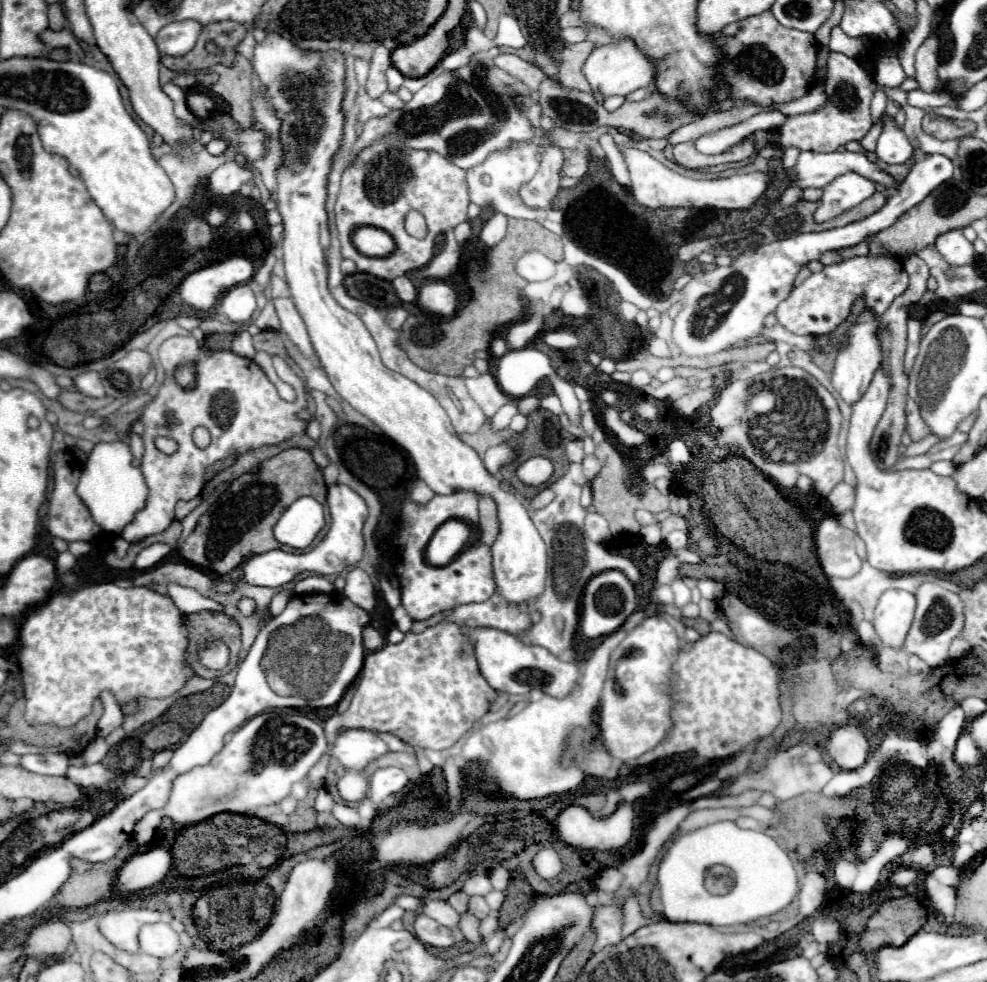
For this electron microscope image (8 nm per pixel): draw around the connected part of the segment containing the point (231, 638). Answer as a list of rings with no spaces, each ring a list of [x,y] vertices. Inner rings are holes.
[[[200,612],[200,614],[190,614],[188,616],[188,626],[190,626],[190,648],[188,648],[188,664],[194,668],[194,672],[202,678],[220,678],[228,674],[236,664],[238,664],[238,654],[240,654],[240,626],[226,614],[220,612]],[[210,640],[220,640],[230,648],[230,662],[222,670],[206,670],[198,662],[196,654],[198,644],[210,642]]]

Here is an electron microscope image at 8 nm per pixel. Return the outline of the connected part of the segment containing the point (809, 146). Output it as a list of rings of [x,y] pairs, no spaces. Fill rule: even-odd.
[[[832,52],[828,58],[828,72],[826,72],[826,94],[828,94],[826,106],[812,114],[790,116],[786,124],[778,128],[778,144],[784,148],[796,146],[800,150],[812,152],[834,152],[838,150],[838,146],[844,146],[850,140],[862,140],[866,132],[872,128],[870,102],[874,92],[876,82],[872,64],[862,66],[858,64],[856,58]]]

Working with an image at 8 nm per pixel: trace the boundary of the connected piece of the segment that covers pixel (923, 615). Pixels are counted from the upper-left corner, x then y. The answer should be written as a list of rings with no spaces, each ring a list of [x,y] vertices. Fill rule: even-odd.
[[[926,582],[920,586],[920,590],[916,592],[916,600],[918,600],[918,608],[916,608],[916,616],[914,622],[910,626],[910,632],[904,640],[904,650],[908,654],[916,654],[920,656],[928,666],[938,668],[944,666],[950,658],[948,658],[948,648],[950,642],[960,636],[960,630],[964,626],[964,604],[960,600],[958,594],[934,584],[934,582]]]

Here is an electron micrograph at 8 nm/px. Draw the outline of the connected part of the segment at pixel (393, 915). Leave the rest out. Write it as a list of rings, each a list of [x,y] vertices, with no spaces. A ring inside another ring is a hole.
[[[390,906],[384,914],[380,914],[378,918],[376,918],[376,926],[390,926],[396,918],[400,918],[402,916],[402,910],[400,908],[396,908],[396,906]]]

